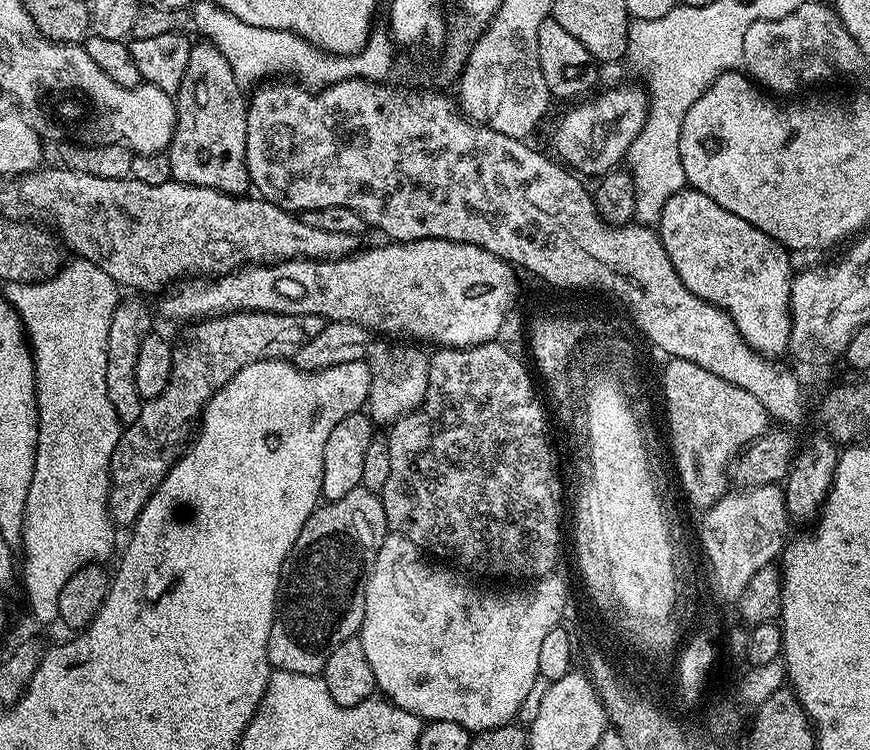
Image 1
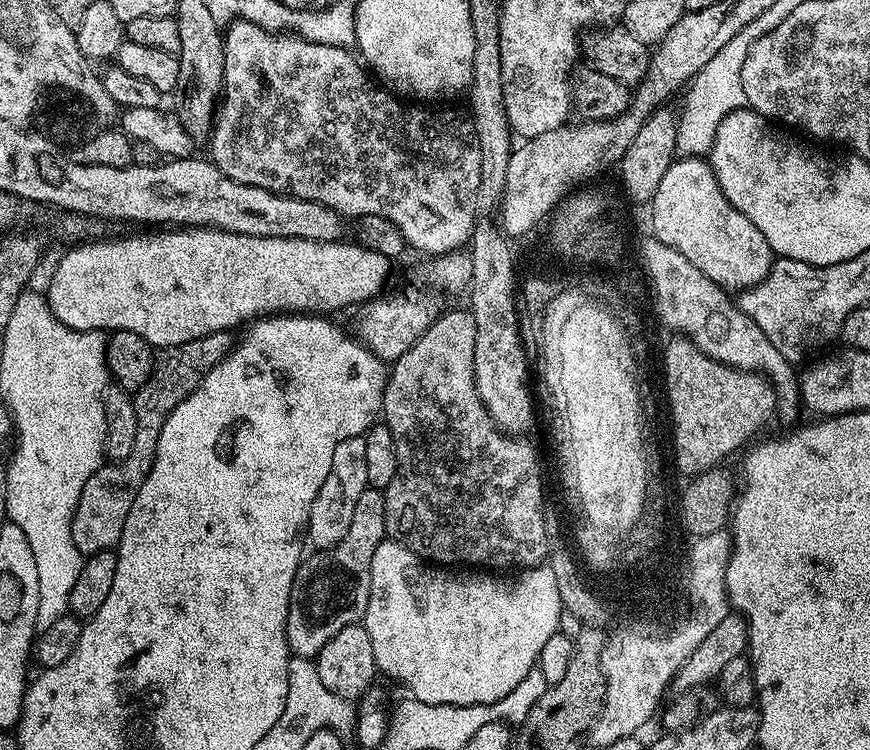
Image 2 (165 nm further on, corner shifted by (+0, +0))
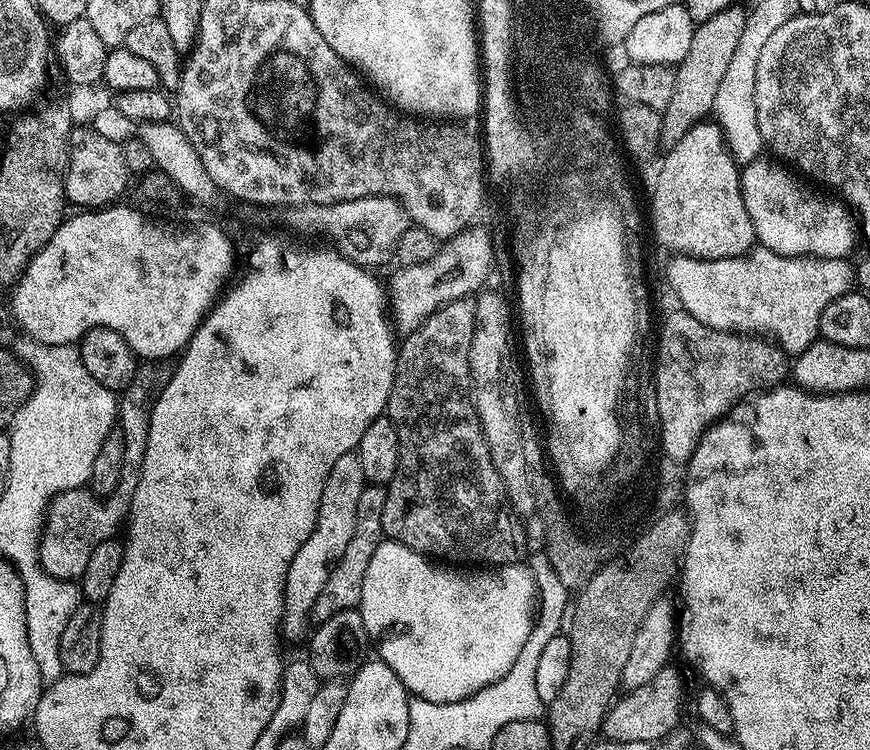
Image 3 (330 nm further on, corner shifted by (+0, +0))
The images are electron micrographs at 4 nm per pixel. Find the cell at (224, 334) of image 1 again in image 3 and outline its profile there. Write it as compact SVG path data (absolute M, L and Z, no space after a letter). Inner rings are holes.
M144 366L137 371L130 386L118 396L118 430L124 435L126 454L124 455L124 473L118 486L111 494L102 497L96 495L91 487L66 490L57 496L50 505L46 517L44 534L40 544L40 560L50 575L60 580L76 580L86 570L90 554L98 542L113 539L116 531L121 531L128 515L128 506L138 486L138 476L142 458L146 454L146 438L150 434L150 414L152 402L162 384L162 375L156 366Z

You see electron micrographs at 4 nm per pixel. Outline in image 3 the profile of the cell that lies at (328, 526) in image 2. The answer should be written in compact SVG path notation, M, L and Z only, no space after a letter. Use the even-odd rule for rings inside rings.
M355 452L342 454L338 462L334 462L330 474L326 478L326 486L322 486L322 502L318 506L318 518L314 522L314 530L310 530L310 538L302 542L298 554L288 567L284 583L284 619L282 632L285 637L296 640L310 628L310 615L319 591L326 584L330 570L346 554L346 546L350 546L350 538L354 538L354 521L358 518L358 497L366 486L362 474L362 462Z

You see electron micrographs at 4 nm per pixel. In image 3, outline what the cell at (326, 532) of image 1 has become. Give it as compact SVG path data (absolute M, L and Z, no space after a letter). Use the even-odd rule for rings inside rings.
M378 484L365 486L358 497L358 518L354 521L354 538L350 538L350 546L346 546L346 554L338 558L338 562L326 578L326 584L318 593L310 615L313 621L334 618L334 614L359 605L362 598L362 578L366 578L366 566L370 566L370 558L374 550L378 550L378 546L386 539L382 530L382 506L386 506L385 489Z

